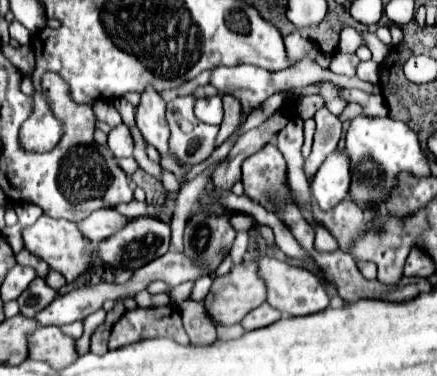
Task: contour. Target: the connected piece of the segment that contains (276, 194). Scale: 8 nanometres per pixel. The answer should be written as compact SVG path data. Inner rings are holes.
M267 144L267 146L261 148L257 154L253 154L251 158L245 160L241 180L243 180L245 196L251 198L253 202L261 204L267 212L275 214L277 218L281 218L281 212L283 212L283 208L285 208L287 202L293 202L299 210L303 210L303 206L297 204L293 190L289 188L289 180L287 180L287 164L285 164L285 158L281 156L281 152L277 150L275 144Z

